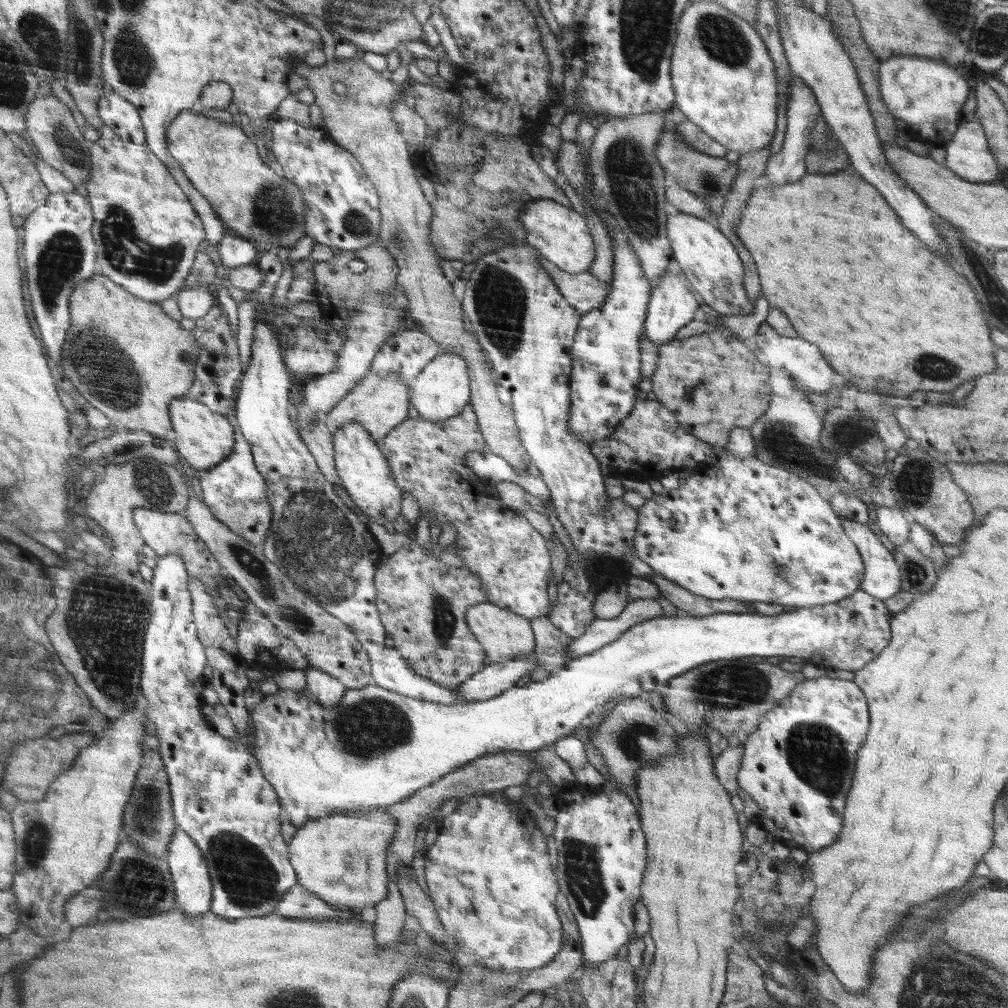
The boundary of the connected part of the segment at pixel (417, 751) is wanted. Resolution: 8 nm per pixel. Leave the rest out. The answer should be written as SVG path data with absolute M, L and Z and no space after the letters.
M859 590L851 594L850 597L844 598L842 601L832 602L824 605L816 605L808 608L794 608L794 612L788 614L780 614L780 616L760 616L760 614L710 614L710 616L694 617L686 615L680 616L665 616L656 617L640 624L632 626L626 630L618 639L602 648L591 652L590 654L578 657L570 661L559 671L551 673L548 678L541 682L531 681L527 684L517 684L511 689L506 690L498 696L486 699L485 701L472 701L470 703L445 705L444 703L437 703L427 701L424 699L416 699L410 696L404 696L391 690L386 690L382 686L375 683L370 683L364 688L349 688L347 694L339 704L333 706L322 706L321 703L314 701L304 695L300 695L299 691L294 690L281 690L272 695L264 695L263 700L256 705L251 711L251 718L255 726L255 744L250 746L252 754L255 755L257 761L260 762L264 776L267 781L275 787L276 794L279 795L280 802L282 803L282 810L285 817L296 826L298 829L304 826L306 820L311 820L316 817L325 817L332 813L342 813L344 811L353 810L370 810L378 806L396 805L405 798L411 796L418 789L423 789L425 786L431 785L433 782L439 780L441 776L447 775L451 770L458 769L459 766L466 765L467 762L474 761L477 758L483 757L487 753L498 753L505 751L536 751L544 746L551 747L556 741L559 741L565 736L575 734L575 729L580 727L581 721L586 716L597 713L599 708L602 708L613 700L619 698L636 697L640 692L650 692L658 690L662 693L667 689L668 681L671 678L678 677L681 674L687 673L688 670L694 669L695 666L703 665L710 661L719 661L726 659L744 658L744 656L754 656L754 658L764 659L768 656L797 656L808 663L814 664L821 668L836 668L840 670L850 670L856 672L863 669L870 661L874 661L883 649L886 649L890 644L890 612L884 606L884 600L876 598L874 595L868 594L867 591Z

